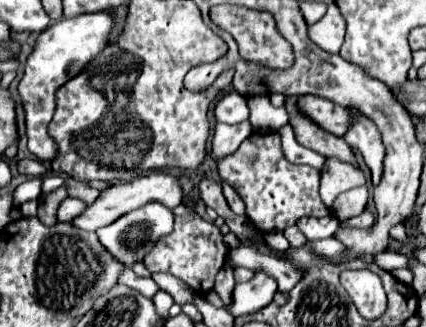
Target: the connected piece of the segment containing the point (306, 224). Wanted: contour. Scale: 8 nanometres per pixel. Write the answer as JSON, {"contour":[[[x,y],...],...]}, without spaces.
{"contour":[[[329,214],[325,218],[309,218],[309,216],[305,216],[305,218],[297,220],[297,226],[307,236],[307,240],[333,236],[337,224],[339,224],[339,220],[333,214]]]}

